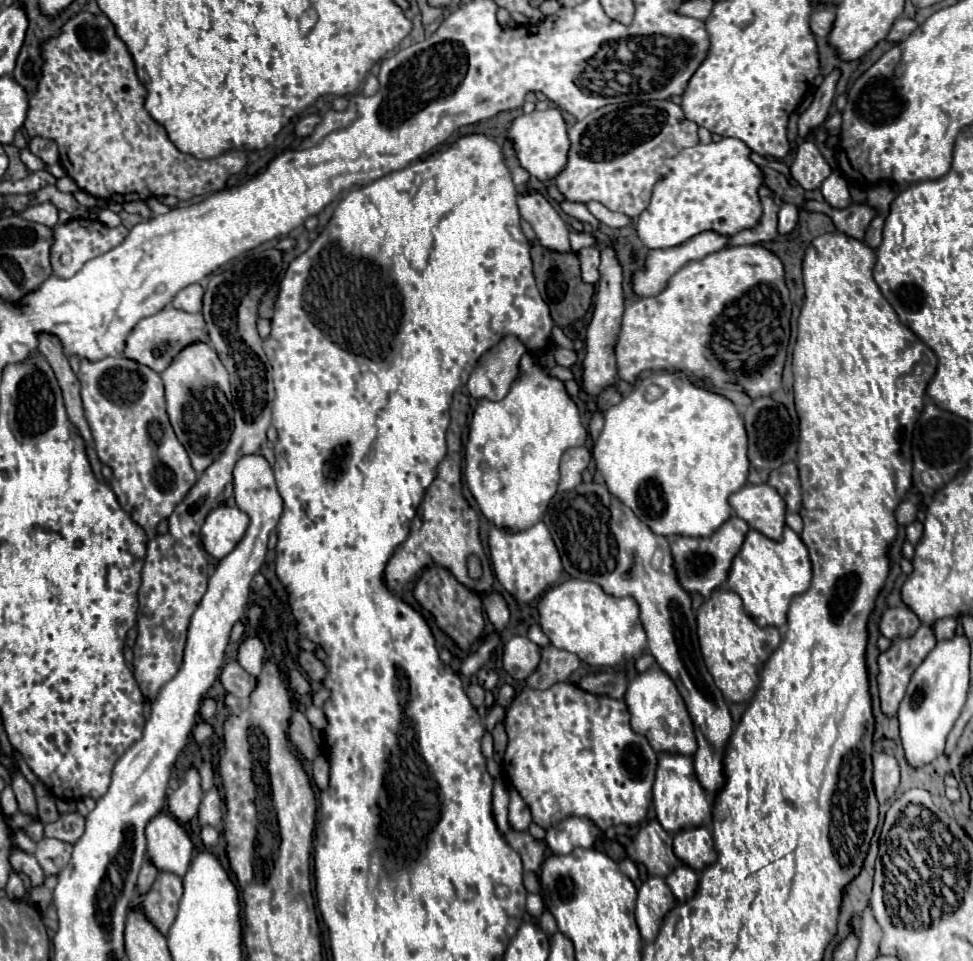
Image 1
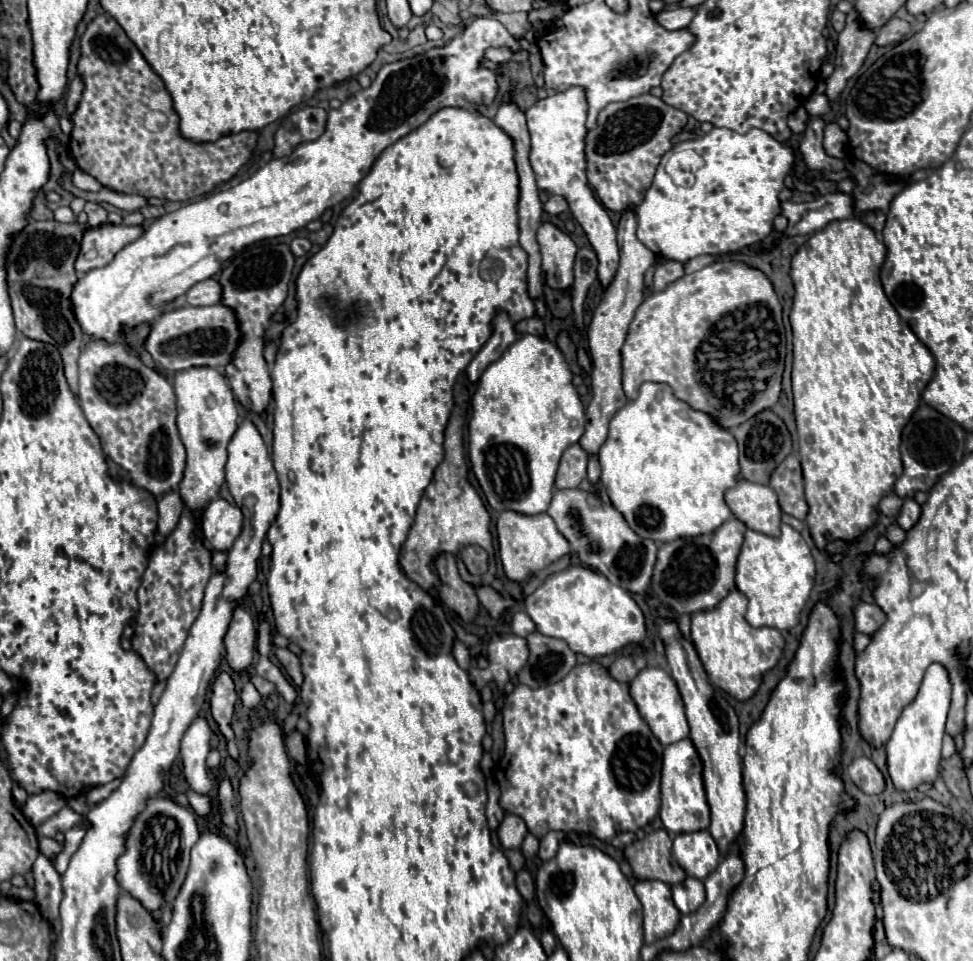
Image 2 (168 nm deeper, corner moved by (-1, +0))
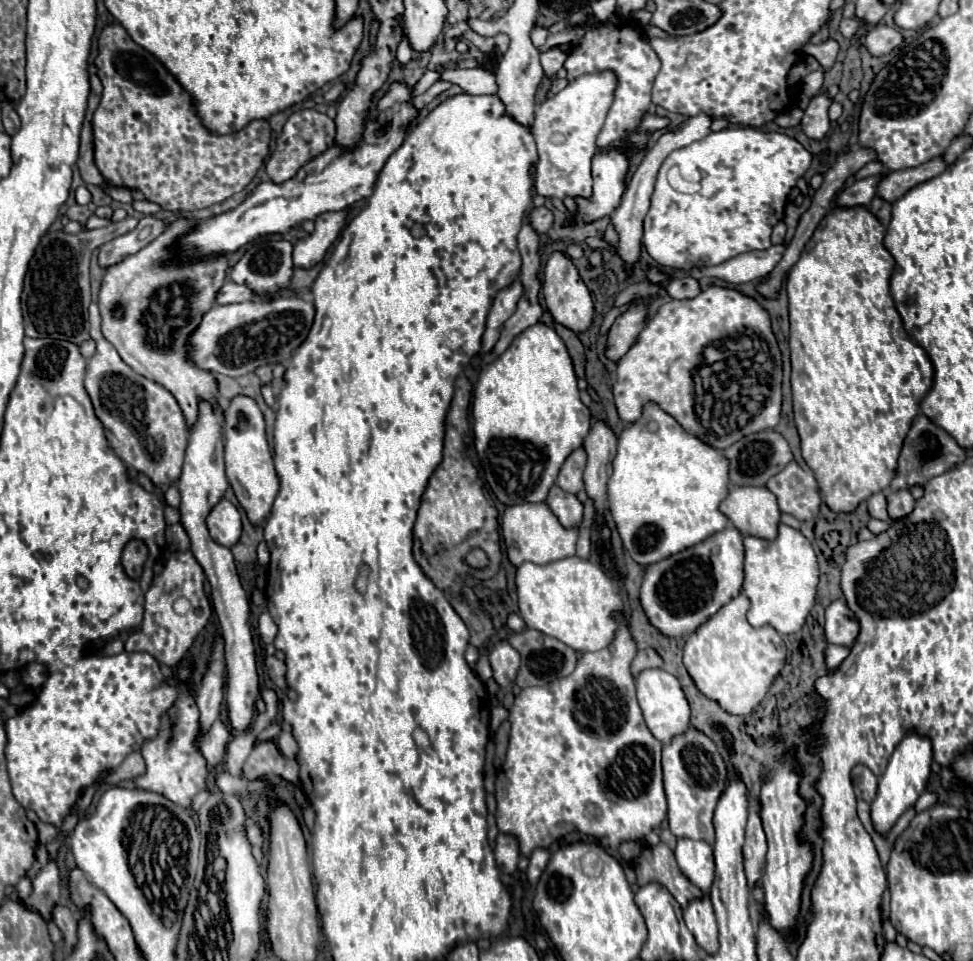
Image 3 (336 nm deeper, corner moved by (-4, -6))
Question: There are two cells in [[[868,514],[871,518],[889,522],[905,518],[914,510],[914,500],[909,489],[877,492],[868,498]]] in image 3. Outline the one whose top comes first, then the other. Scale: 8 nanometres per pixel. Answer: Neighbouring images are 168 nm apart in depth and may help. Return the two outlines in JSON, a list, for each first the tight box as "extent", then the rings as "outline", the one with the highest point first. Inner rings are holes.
[{"extent":[884,489,916,520],"outline":[[[887,489],[884,492],[886,496],[887,512],[891,520],[899,520],[905,518],[914,510],[916,500],[914,500],[909,489],[900,489],[893,491]]]},{"extent":[867,492,891,522],"outline":[[[877,492],[868,498],[867,501],[868,514],[871,518],[882,520],[885,522],[891,521],[887,512],[886,496],[884,492]]]}]

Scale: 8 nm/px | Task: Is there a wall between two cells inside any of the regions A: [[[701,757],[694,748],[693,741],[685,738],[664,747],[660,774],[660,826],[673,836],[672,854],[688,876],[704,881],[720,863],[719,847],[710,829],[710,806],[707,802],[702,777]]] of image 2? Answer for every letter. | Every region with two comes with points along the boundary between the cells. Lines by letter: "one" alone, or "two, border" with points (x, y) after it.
A: two, border (708, 830), (698, 829), (696, 831), (678, 833), (673, 836)

